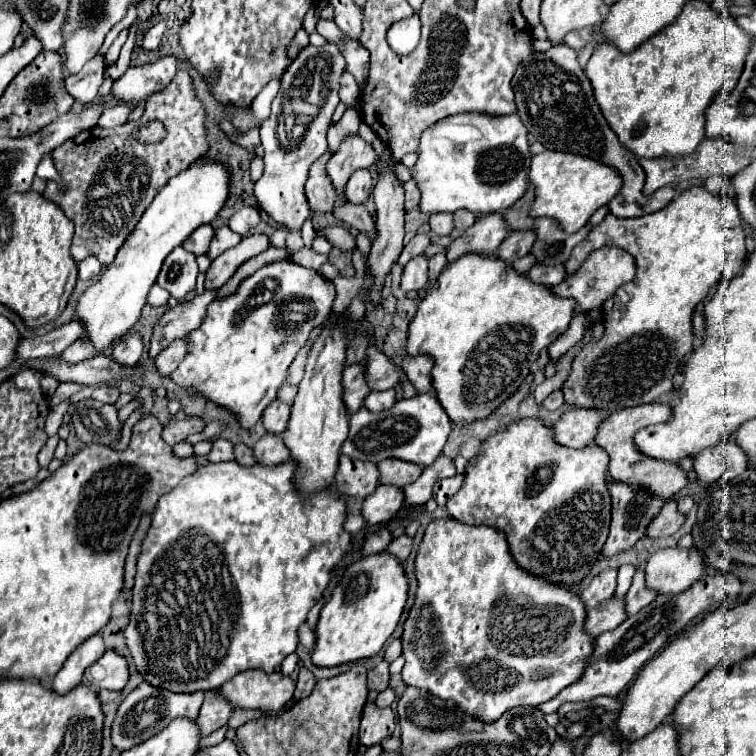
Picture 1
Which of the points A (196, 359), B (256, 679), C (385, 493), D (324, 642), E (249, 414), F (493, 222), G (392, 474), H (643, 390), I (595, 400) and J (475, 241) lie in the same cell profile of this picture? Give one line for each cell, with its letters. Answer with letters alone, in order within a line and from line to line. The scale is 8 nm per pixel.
A E
B
C
D
F J
G
H I

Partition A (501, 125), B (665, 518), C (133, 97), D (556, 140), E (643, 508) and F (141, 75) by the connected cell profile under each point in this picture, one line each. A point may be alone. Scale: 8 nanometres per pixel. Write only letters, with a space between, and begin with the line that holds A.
A
B
C F
D
E

